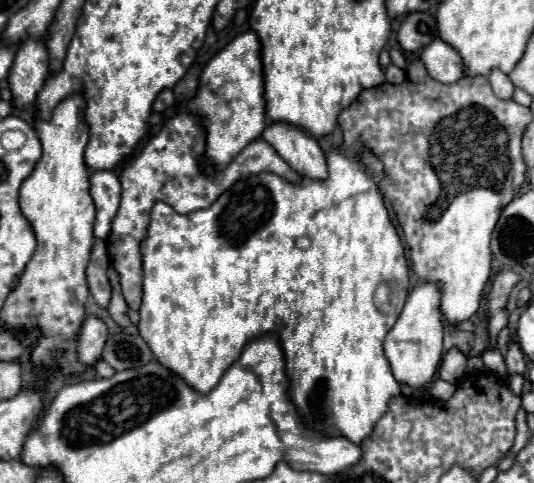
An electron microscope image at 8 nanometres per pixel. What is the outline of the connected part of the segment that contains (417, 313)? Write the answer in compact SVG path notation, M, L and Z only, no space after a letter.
M420 282L410 292L402 314L384 340L384 352L398 384L406 384L414 390L424 390L430 386L442 360L442 314L440 290L436 284Z

